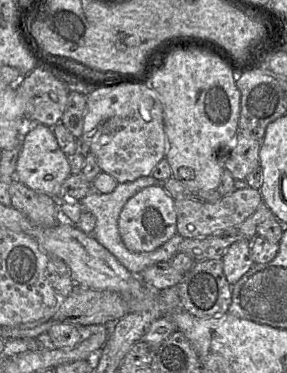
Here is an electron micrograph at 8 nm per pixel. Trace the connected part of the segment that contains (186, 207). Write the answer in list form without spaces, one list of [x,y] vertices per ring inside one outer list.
[[[251,187],[235,189],[231,194],[216,202],[203,202],[197,199],[174,199],[177,213],[177,233],[183,238],[203,238],[221,233],[248,219],[257,209],[263,198],[259,189]]]

